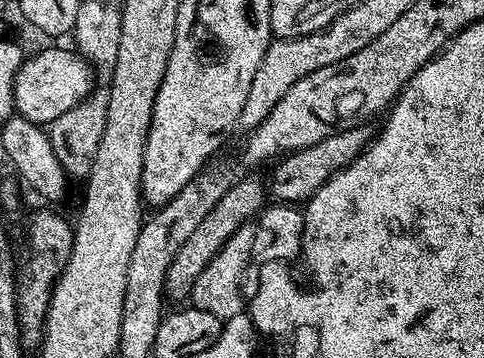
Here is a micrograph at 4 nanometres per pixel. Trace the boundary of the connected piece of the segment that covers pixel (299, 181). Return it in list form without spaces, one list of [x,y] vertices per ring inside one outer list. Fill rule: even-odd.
[[[367,125],[355,126],[346,132],[338,132],[334,136],[326,136],[326,140],[318,140],[318,144],[310,144],[301,150],[293,150],[281,157],[275,163],[276,166],[272,170],[272,182],[270,178],[270,194],[272,194],[277,203],[285,204],[304,204],[312,195],[318,192],[318,188],[322,188],[322,184],[326,184],[335,176],[337,170],[348,165],[353,158],[362,150],[368,148],[368,143],[372,141],[374,134],[373,131],[368,131]]]

